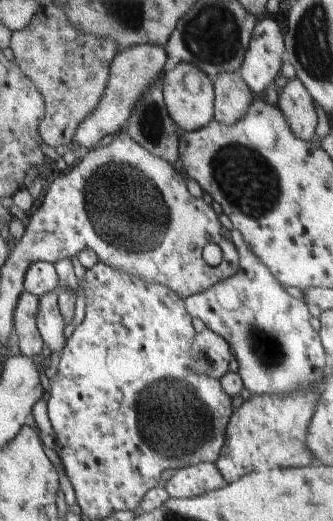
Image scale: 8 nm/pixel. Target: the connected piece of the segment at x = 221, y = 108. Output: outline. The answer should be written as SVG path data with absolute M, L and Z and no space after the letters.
M224 72L215 83L215 119L222 124L240 122L256 98L240 72Z

